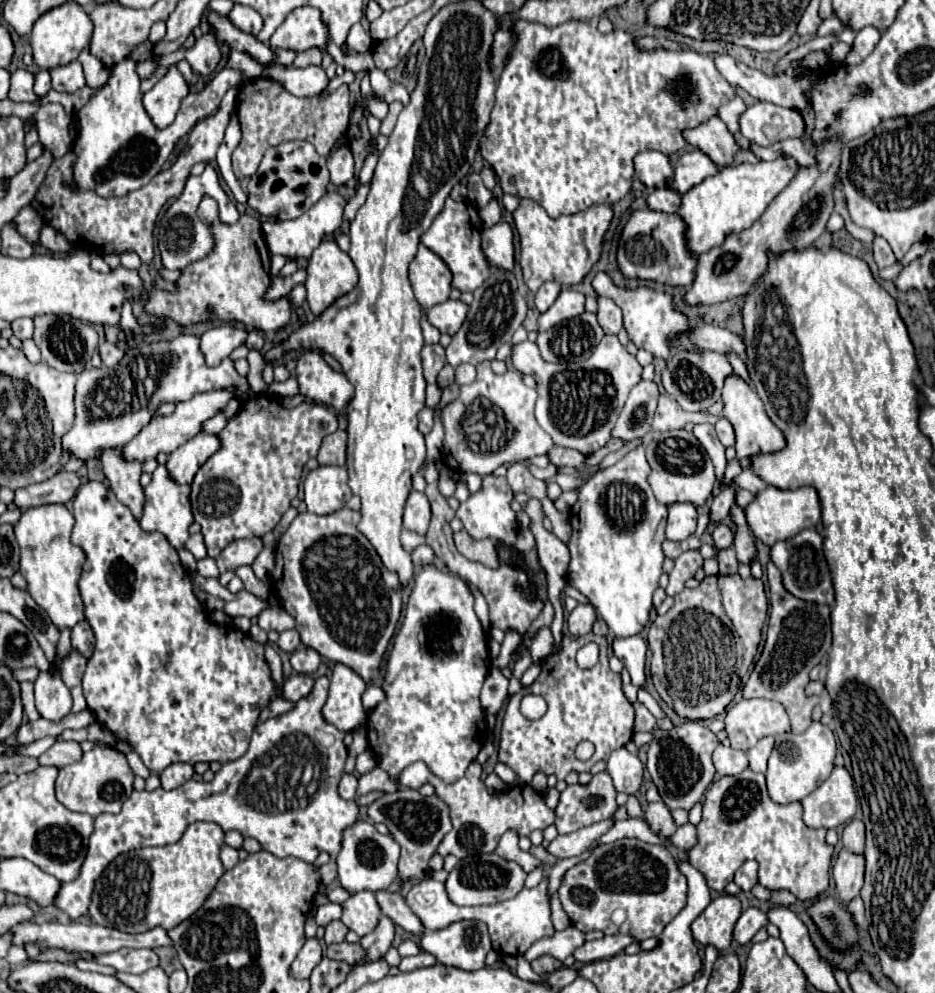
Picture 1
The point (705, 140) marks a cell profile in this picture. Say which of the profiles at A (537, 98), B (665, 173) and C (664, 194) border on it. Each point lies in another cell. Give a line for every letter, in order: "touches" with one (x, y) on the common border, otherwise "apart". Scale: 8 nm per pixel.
A: touches (694, 127)
B: apart
C: apart

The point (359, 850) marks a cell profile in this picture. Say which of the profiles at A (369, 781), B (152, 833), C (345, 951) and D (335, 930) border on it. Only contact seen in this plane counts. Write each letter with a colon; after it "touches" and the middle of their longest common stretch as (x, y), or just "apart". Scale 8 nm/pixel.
A: apart
B: touches (340, 848)
C: apart
D: apart

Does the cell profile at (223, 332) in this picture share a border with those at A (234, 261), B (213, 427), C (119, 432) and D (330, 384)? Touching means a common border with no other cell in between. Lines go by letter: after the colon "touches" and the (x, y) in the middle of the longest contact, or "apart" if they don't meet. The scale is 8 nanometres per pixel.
A: touches (233, 322)
B: apart
C: touches (204, 359)
D: apart

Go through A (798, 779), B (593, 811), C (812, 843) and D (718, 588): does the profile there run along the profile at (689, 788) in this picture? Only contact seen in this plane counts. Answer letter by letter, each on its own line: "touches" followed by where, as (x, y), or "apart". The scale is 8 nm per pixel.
A: apart
B: apart
C: touches (707, 788)
D: touches (697, 720)

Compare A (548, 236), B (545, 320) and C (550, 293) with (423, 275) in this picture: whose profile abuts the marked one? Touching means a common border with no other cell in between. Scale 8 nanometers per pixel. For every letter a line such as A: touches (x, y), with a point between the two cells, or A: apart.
A: apart
B: apart
C: apart

